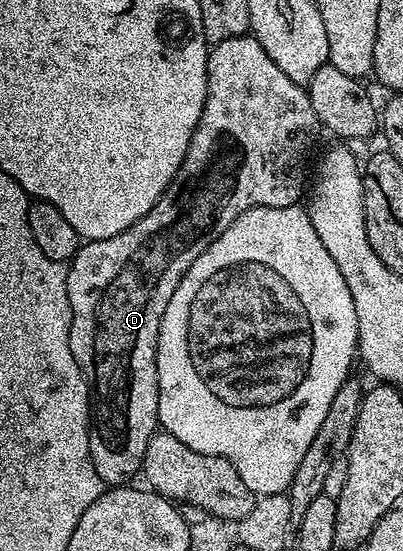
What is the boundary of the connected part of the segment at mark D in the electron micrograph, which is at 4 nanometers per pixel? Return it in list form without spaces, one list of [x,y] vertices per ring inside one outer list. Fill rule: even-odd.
[[[244,35],[225,39],[221,43],[211,45],[207,55],[207,98],[201,119],[193,131],[193,139],[177,175],[169,183],[169,187],[157,199],[157,203],[147,212],[144,217],[137,219],[133,227],[121,231],[121,235],[113,235],[109,239],[100,241],[88,241],[80,244],[78,251],[67,265],[67,290],[69,291],[69,307],[71,308],[71,326],[69,327],[69,347],[73,351],[73,359],[83,372],[83,378],[87,380],[87,391],[91,402],[91,419],[89,422],[89,455],[93,459],[93,467],[97,475],[103,480],[104,486],[123,487],[134,473],[138,474],[143,467],[145,451],[149,447],[149,439],[160,428],[159,424],[159,384],[157,383],[157,359],[155,348],[159,342],[159,321],[165,315],[165,307],[169,307],[169,299],[173,299],[173,291],[177,291],[177,283],[193,267],[193,259],[213,243],[245,211],[253,207],[289,207],[299,205],[305,193],[305,181],[303,176],[307,173],[307,156],[311,153],[311,144],[315,141],[315,129],[317,122],[313,103],[309,99],[304,86],[293,83],[269,55],[265,55],[265,47],[253,35]]]

